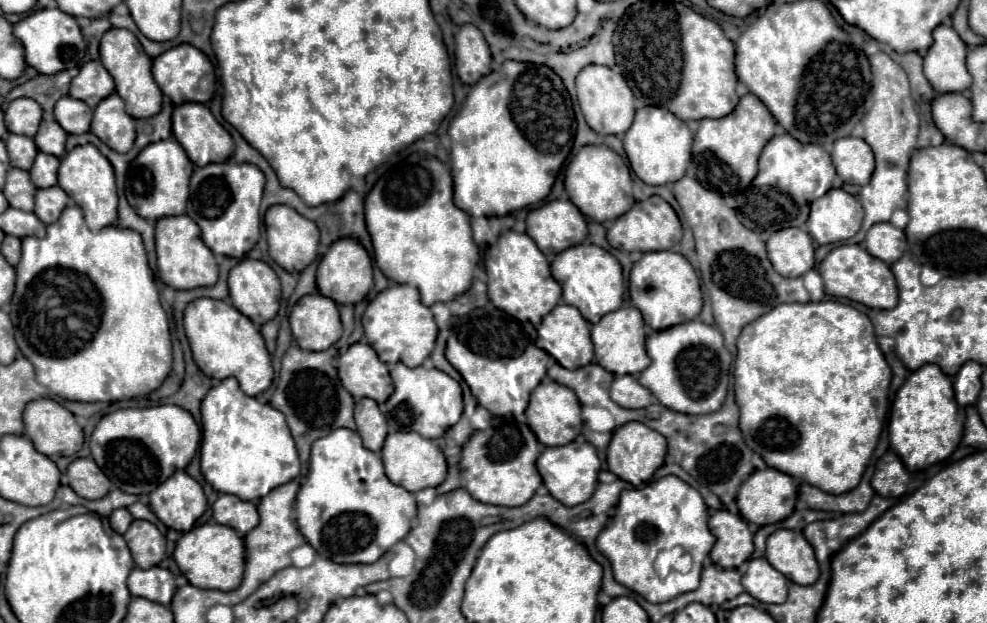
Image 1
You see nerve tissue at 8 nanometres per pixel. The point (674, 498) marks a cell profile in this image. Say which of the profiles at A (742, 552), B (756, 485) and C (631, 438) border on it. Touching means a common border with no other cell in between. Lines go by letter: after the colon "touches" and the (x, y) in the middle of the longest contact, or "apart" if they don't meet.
A: touches (712, 533)
B: apart
C: touches (642, 484)

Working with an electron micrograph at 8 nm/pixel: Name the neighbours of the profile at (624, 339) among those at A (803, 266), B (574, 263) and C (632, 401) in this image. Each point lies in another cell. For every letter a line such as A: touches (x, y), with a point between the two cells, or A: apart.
A: apart
B: touches (605, 315)
C: touches (626, 374)

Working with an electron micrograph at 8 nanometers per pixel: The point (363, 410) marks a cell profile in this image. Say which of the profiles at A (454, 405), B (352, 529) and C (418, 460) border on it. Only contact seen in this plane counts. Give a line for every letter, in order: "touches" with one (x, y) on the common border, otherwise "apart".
A: touches (385, 418)
B: touches (365, 445)
C: touches (384, 442)

